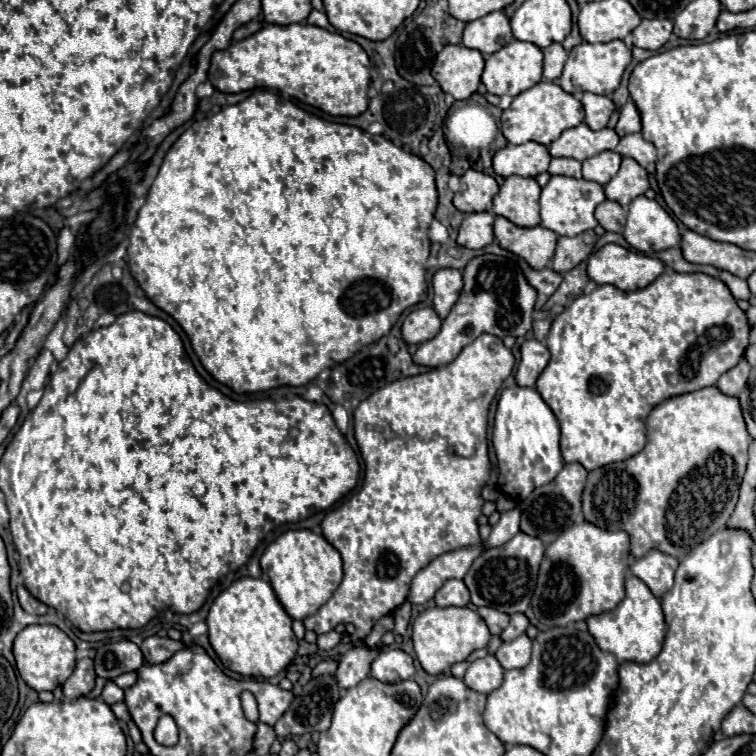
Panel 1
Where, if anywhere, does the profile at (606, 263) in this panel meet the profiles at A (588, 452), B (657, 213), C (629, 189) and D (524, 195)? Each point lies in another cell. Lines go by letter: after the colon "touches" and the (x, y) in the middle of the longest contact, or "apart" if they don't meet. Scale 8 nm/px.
A: touches (632, 290)
B: touches (641, 251)
C: apart
D: apart

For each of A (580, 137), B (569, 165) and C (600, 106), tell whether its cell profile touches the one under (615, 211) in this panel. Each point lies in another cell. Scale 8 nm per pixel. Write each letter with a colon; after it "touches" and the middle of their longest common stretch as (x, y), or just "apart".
A: apart
B: apart
C: apart

